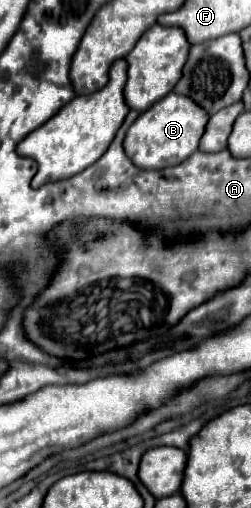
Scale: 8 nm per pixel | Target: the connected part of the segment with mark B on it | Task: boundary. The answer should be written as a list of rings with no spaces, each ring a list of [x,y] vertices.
[[[171,92],[155,102],[155,106],[141,112],[139,118],[131,124],[123,140],[125,154],[131,162],[135,162],[135,166],[145,170],[163,170],[169,166],[177,166],[197,150],[207,120],[209,116],[203,114],[203,110],[195,106],[195,102],[179,98],[179,94]]]

